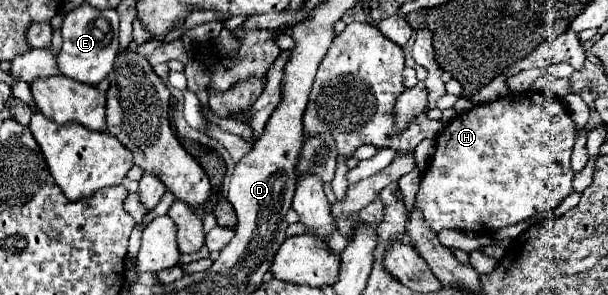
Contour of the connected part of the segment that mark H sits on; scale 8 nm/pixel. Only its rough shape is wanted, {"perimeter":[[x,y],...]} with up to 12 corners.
{"perimeter":[[524,91],[456,115],[416,207],[434,233],[554,211],[580,131]]}

